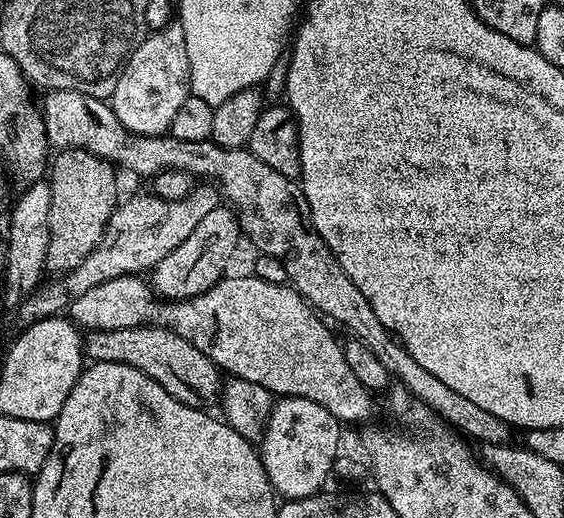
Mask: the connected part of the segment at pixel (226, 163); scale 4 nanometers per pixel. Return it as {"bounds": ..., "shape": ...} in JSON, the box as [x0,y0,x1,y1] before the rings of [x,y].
{"bounds":[41,89,512,445],"shape":[[[52,89],[44,97],[47,98],[41,101],[41,112],[48,146],[56,150],[84,149],[116,166],[124,165],[129,172],[144,179],[156,177],[161,171],[176,169],[190,173],[196,179],[217,183],[222,200],[235,210],[242,236],[246,240],[248,237],[259,253],[281,259],[281,263],[285,263],[288,282],[308,305],[336,326],[344,325],[354,340],[365,343],[365,347],[369,347],[369,351],[381,359],[381,367],[385,367],[394,380],[396,377],[399,380],[396,382],[402,388],[408,389],[418,401],[428,405],[454,432],[472,442],[505,445],[512,440],[512,426],[497,419],[497,415],[489,415],[489,411],[477,407],[477,403],[472,403],[470,399],[457,395],[457,391],[449,391],[449,386],[441,383],[437,375],[429,375],[429,371],[425,371],[425,367],[421,367],[421,363],[409,355],[395,334],[388,331],[385,323],[377,319],[371,301],[357,291],[357,283],[345,275],[341,263],[337,263],[333,251],[313,227],[309,203],[303,194],[302,184],[296,178],[273,171],[273,167],[261,163],[261,159],[257,159],[257,155],[253,155],[246,147],[223,149],[210,139],[194,141],[170,135],[141,137],[137,133],[130,133],[102,97],[90,97],[81,91],[64,89]]]}

